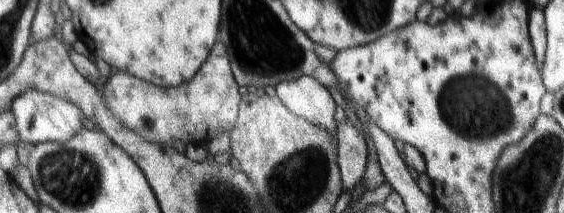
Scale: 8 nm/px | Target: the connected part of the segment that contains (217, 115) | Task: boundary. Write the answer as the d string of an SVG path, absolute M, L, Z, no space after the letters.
M219 39L212 47L199 72L184 85L163 88L118 71L110 74L102 96L113 116L145 142L173 147L175 142L207 147L213 138L229 134L237 122L241 95L231 72L225 44Z

